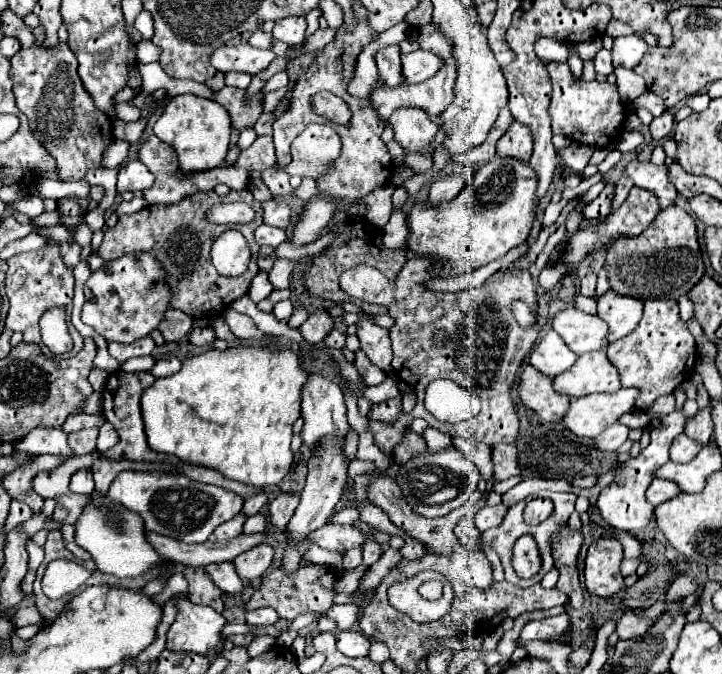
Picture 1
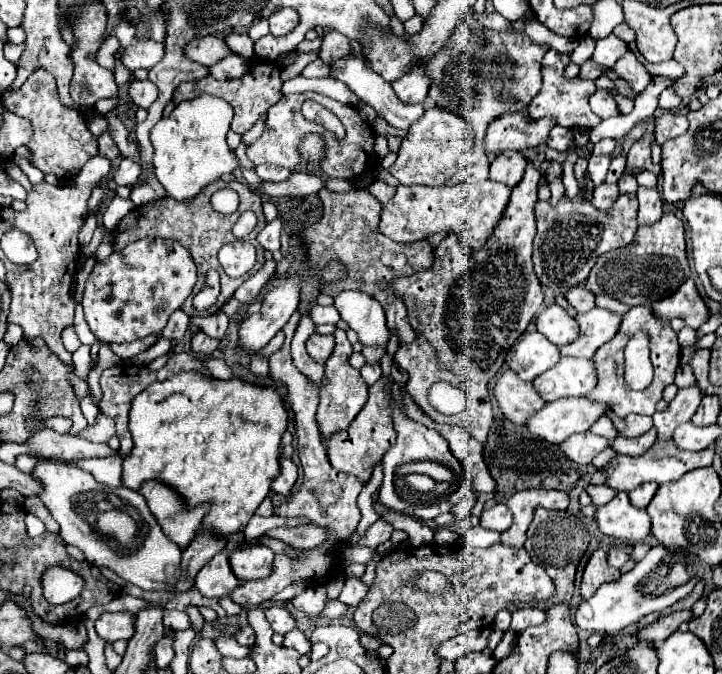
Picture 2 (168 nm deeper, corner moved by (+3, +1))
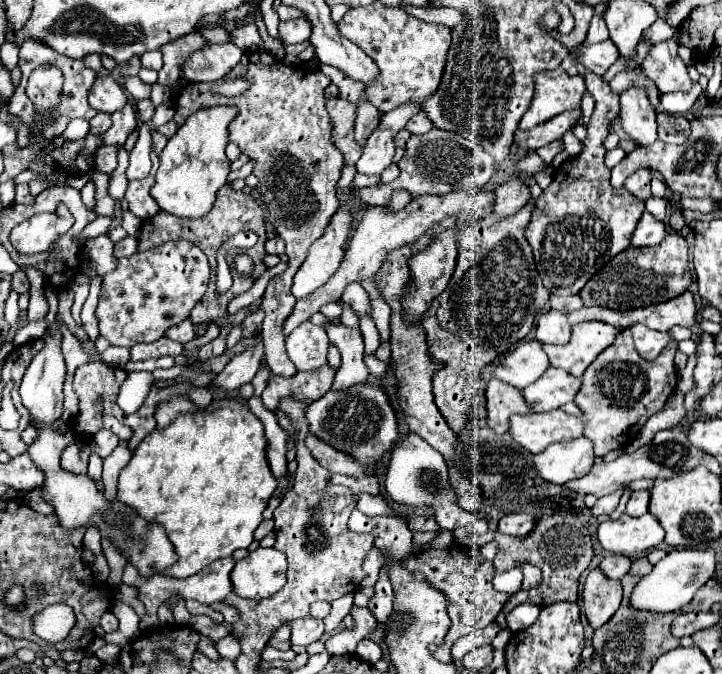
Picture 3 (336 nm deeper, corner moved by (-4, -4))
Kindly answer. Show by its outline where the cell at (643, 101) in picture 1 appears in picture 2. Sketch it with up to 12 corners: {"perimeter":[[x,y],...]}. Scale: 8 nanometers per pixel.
{"perimeter":[[665,89],[659,97],[661,109],[675,109],[683,99]]}

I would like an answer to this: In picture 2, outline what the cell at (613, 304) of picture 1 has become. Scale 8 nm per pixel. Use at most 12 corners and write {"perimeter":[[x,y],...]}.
{"perimeter":[[595,307],[577,313],[577,341],[561,357],[591,359],[615,337],[621,317]]}

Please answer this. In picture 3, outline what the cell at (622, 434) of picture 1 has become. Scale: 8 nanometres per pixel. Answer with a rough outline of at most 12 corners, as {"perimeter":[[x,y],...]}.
{"perimeter":[[588,438],[560,442],[534,456],[552,484],[576,480],[596,456]]}

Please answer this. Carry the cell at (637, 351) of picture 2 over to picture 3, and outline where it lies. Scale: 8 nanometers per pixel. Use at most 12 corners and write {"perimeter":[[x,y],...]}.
{"perimeter":[[644,324],[630,326],[642,358],[656,358],[668,344],[668,332]]}

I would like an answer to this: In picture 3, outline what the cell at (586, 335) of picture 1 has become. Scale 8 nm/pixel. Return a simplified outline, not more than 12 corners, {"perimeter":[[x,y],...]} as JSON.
{"perimeter":[[546,310],[536,324],[536,340],[564,344],[572,326],[560,310]]}

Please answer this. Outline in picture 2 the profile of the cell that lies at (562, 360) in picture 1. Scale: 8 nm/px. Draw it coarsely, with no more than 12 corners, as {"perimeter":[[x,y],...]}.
{"perimeter":[[531,331],[515,343],[509,367],[523,381],[559,361],[557,345]]}

